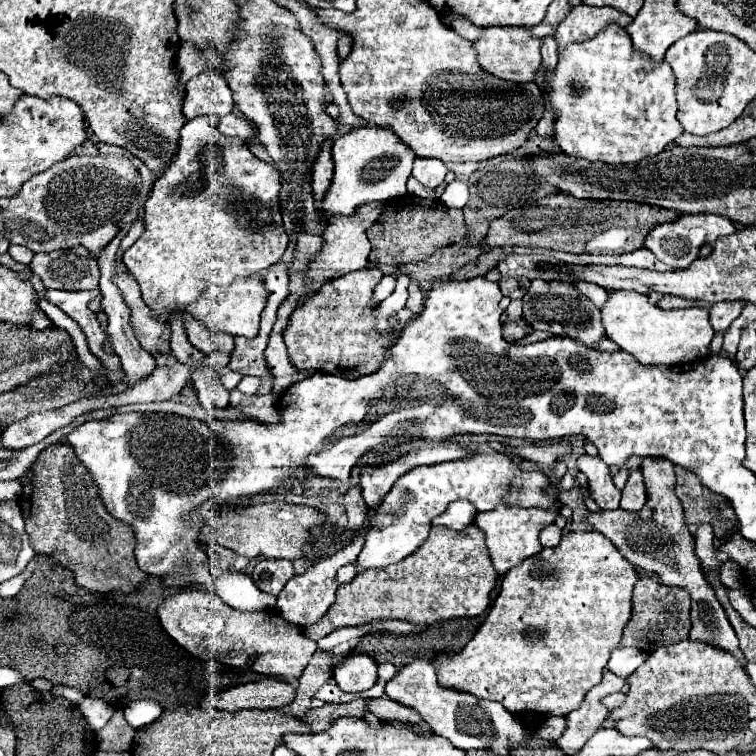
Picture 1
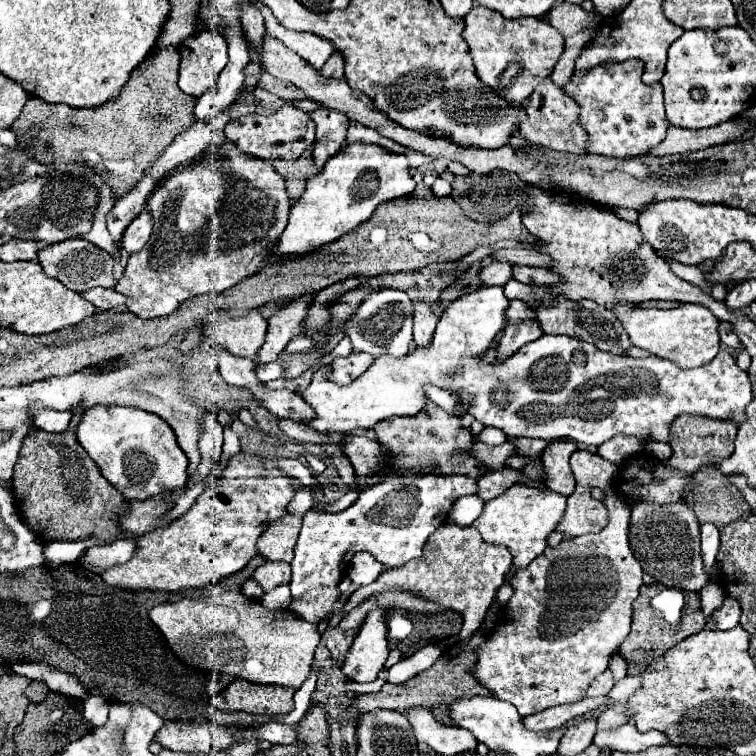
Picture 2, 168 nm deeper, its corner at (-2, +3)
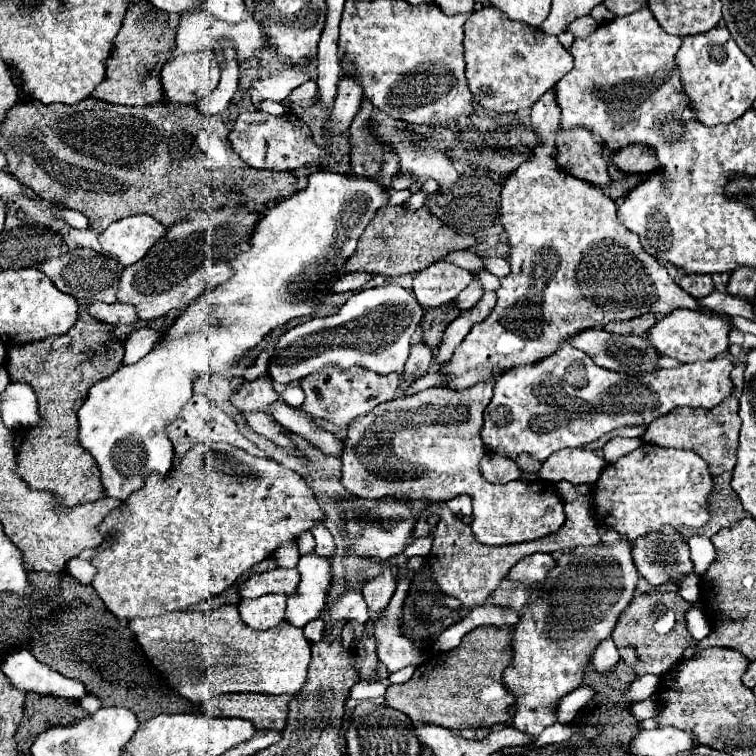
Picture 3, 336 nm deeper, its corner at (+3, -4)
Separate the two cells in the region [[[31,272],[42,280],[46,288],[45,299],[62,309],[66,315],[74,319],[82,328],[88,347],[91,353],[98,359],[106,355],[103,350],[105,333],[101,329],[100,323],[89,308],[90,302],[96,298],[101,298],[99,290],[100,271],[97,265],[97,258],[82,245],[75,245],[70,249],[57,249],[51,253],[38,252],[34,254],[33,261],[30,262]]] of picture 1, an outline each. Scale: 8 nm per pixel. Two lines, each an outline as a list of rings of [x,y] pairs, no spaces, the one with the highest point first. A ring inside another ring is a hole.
[[[75,245],[70,249],[57,249],[51,253],[35,253],[29,268],[33,274],[42,280],[46,290],[77,292],[99,288],[101,274],[97,265],[97,258],[82,245]]]
[[[99,288],[77,292],[47,289],[45,293],[47,301],[62,309],[66,315],[78,323],[86,335],[91,353],[100,359],[102,355],[106,355],[102,347],[105,342],[105,333],[98,323],[96,314],[89,308],[90,302],[96,298],[101,298]]]

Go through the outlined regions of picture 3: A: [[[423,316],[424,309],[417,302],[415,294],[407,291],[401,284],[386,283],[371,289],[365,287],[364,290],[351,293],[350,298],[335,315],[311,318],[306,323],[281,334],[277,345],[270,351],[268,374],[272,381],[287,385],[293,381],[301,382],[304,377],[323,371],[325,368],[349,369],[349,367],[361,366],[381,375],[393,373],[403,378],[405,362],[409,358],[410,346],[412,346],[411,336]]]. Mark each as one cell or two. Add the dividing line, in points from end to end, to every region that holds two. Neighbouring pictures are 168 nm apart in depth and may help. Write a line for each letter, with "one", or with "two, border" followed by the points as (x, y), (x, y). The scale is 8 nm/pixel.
A: one

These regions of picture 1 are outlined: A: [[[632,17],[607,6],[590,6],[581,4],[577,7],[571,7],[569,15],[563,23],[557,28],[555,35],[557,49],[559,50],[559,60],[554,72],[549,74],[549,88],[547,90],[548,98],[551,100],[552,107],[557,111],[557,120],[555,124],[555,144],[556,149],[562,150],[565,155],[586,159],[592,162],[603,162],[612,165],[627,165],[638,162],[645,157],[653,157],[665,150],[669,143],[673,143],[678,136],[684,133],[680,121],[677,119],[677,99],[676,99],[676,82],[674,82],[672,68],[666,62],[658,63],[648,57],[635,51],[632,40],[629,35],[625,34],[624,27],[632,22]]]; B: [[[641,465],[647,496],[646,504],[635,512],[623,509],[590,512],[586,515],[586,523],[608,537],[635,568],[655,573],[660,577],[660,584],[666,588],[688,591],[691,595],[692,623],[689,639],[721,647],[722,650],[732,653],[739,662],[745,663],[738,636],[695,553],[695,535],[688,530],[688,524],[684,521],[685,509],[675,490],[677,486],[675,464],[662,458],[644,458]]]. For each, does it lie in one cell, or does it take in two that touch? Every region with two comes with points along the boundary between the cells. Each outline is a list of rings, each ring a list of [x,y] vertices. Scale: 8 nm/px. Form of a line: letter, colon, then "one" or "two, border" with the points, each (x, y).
A: two, border (623, 27), (613, 23), (591, 38), (581, 42), (573, 42), (559, 50)
B: one

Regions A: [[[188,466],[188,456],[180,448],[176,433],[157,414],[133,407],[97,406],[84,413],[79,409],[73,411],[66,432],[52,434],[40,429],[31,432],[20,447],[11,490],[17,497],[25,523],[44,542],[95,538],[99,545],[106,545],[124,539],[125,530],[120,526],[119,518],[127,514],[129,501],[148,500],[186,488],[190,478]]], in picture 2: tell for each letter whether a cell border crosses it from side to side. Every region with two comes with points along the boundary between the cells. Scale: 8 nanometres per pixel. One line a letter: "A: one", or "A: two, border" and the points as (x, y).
A: two, border (83, 413), (75, 432), (77, 442), (95, 463), (101, 475), (128, 501)

